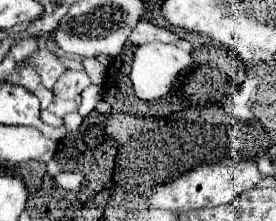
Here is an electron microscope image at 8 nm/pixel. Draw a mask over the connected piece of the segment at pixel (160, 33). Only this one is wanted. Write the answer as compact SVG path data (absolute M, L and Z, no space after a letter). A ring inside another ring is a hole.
M141 20L134 27L129 41L135 45L142 45L148 42L170 41L172 33L165 28L158 27L146 20Z

